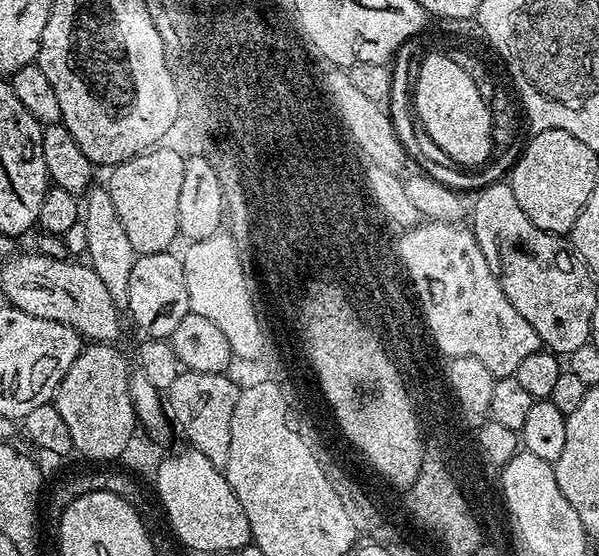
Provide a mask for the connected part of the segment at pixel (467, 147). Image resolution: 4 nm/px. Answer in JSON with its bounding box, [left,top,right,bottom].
[414,53,488,166]

